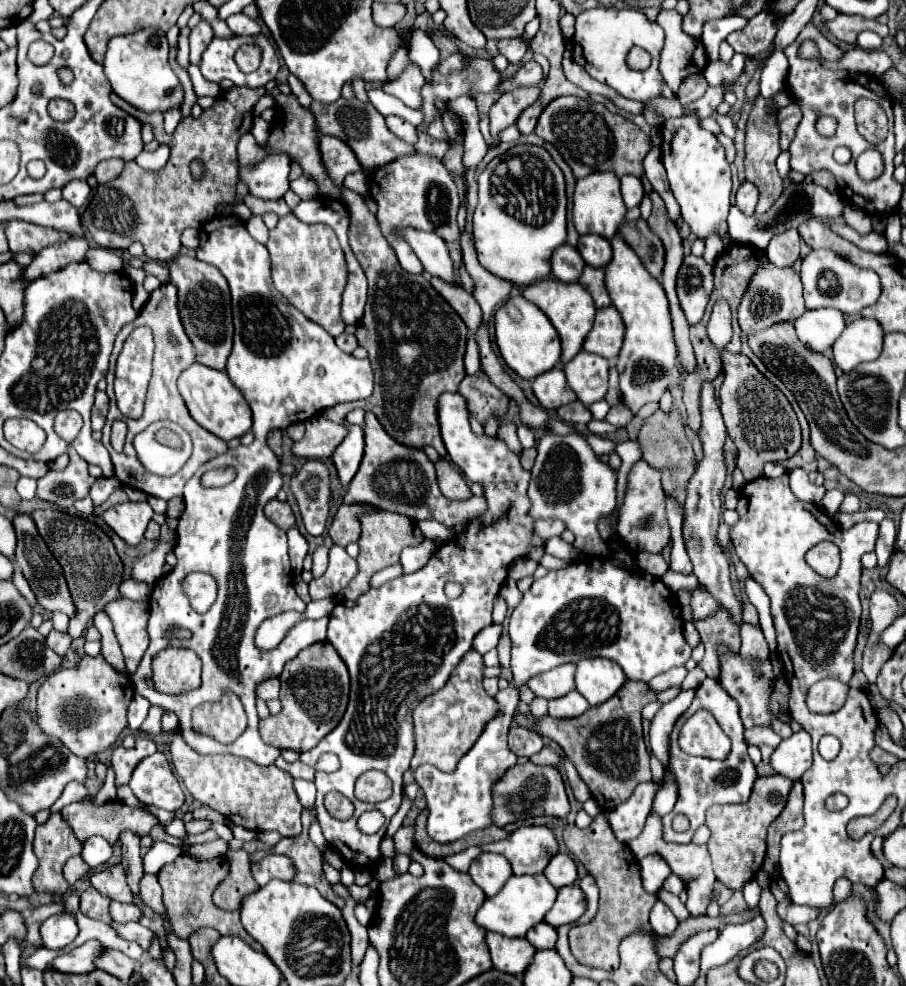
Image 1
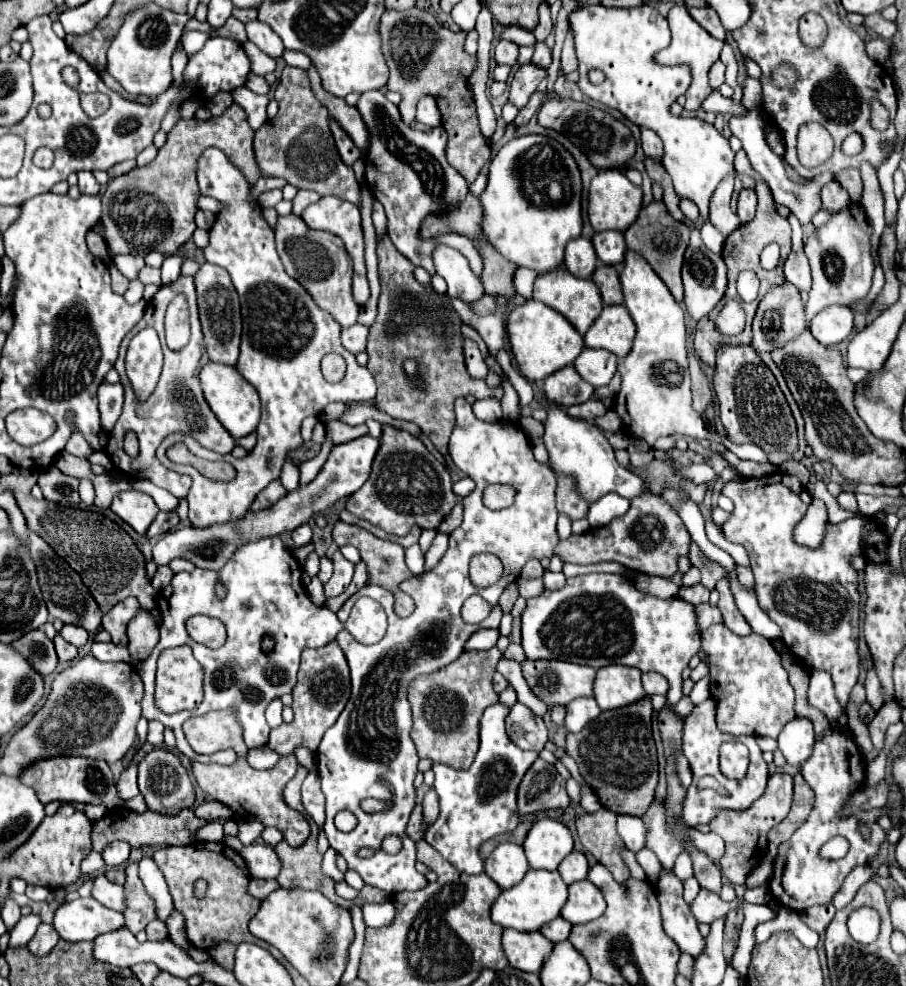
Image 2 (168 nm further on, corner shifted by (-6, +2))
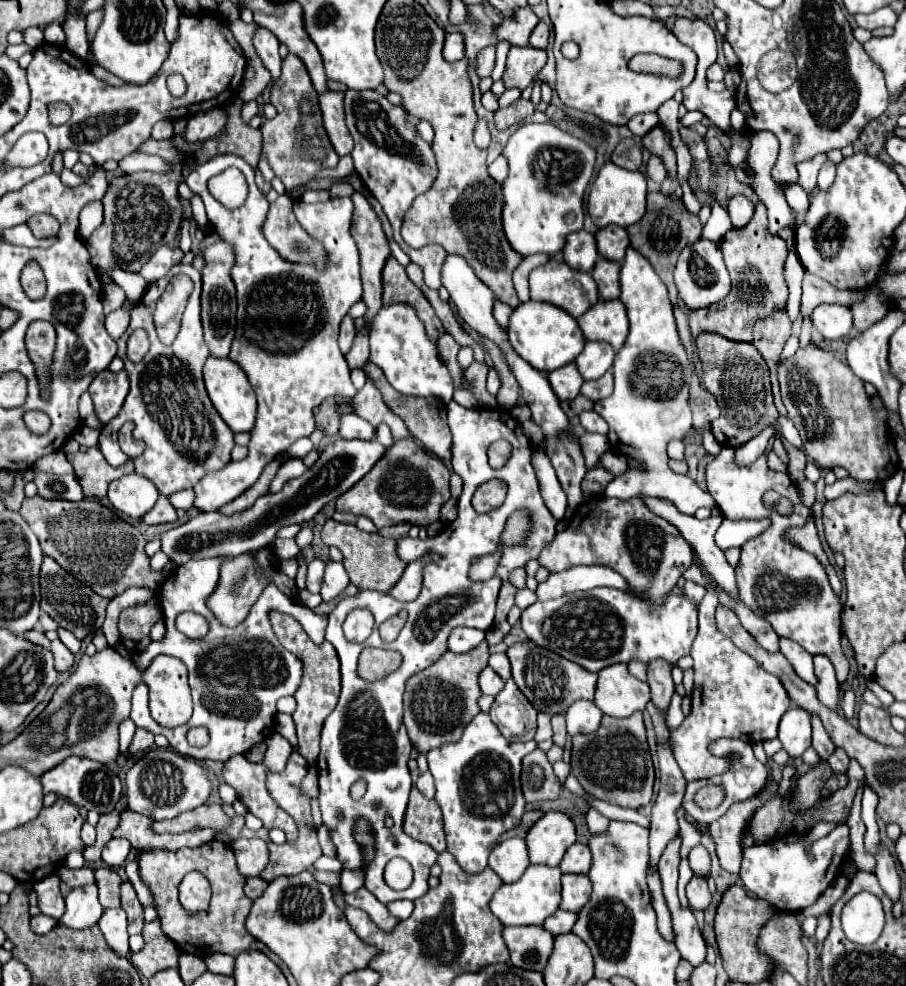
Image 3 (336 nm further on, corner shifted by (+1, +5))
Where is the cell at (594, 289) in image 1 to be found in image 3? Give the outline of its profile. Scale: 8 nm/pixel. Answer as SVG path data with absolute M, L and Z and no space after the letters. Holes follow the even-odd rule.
M600 258L596 262L596 266L592 270L592 278L598 284L598 292L600 292L602 300L620 298L618 276L620 276L620 264L618 262L612 262L612 260L606 260L606 258Z

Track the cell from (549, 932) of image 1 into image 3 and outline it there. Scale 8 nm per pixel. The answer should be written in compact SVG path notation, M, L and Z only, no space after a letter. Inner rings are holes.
M556 910L552 916L546 918L544 928L546 928L550 934L554 934L554 936L558 936L558 934L566 934L566 932L570 932L572 926L576 924L576 918L578 918L578 916L576 916L574 912Z

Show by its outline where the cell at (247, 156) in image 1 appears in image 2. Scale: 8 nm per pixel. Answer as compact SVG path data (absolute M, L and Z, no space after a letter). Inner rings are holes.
M285 67L283 75L279 79L279 85L275 91L275 100L279 104L279 111L275 119L269 119L261 129L255 131L255 163L261 171L261 177L283 177L291 185L299 189L309 189L319 195L335 195L351 203L359 203L359 183L355 183L353 169L347 167L343 161L339 163L339 153L335 149L331 131L329 131L329 115L321 103L317 103L311 87L309 87L309 77L303 69L295 67Z

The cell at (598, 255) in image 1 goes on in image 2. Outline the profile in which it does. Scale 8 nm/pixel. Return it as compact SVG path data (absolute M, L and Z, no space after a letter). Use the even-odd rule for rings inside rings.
M603 231L603 233L595 233L591 241L593 241L597 257L605 265L623 263L623 257L625 257L625 251L627 251L623 233L619 233L619 231Z

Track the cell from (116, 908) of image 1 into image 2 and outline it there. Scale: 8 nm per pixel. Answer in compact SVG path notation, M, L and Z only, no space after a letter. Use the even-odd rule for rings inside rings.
M103 873L95 877L93 897L99 903L103 903L107 909L113 909L113 911L119 911L119 913L125 911L125 891L123 891L123 885L111 883L109 879L105 879Z

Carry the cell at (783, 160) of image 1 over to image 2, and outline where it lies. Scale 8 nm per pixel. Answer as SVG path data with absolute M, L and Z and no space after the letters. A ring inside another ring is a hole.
M790 213L788 217L788 221L791 225L792 229L792 251L799 251L801 247L803 247L803 239L801 239L801 235L803 235L803 231L801 231L801 223L796 218L793 213Z

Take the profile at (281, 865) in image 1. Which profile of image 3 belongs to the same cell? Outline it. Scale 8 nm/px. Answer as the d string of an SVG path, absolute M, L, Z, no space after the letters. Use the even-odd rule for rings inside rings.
M238 838L232 844L242 876L258 876L268 864L268 848L260 838Z

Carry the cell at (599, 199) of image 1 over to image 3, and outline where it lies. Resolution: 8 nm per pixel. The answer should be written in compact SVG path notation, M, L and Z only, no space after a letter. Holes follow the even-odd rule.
M606 162L598 176L594 178L588 194L588 214L592 216L594 224L598 228L618 224L622 228L628 228L636 224L646 212L646 176L638 170L626 170L618 168L612 162Z

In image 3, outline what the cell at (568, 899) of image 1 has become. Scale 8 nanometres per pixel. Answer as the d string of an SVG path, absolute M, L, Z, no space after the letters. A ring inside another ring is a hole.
M562 874L562 902L560 908L578 912L590 900L592 884L586 874Z

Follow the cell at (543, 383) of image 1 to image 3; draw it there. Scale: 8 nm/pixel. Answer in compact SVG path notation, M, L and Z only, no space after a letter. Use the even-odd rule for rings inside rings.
M574 362L550 372L548 380L550 380L550 386L552 386L552 390L556 392L556 396L560 400L570 400L570 398L578 396L580 394L580 386L584 382L584 378L580 376L580 372L578 372Z

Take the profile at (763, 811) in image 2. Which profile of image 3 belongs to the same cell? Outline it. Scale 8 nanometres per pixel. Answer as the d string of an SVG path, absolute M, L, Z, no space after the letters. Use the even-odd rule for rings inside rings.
M770 782L764 792L760 792L758 796L746 802L732 804L724 816L720 816L716 822L710 824L710 834L716 842L716 854L724 870L728 872L740 870L740 862L742 862L740 840L742 840L742 832L746 830L746 820L750 820L750 816L758 808L762 808L776 794L776 790L778 790L778 784Z

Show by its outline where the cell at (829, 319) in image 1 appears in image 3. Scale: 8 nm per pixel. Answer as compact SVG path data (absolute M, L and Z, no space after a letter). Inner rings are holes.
M820 304L812 314L812 324L828 340L842 338L852 330L852 310L842 304Z

